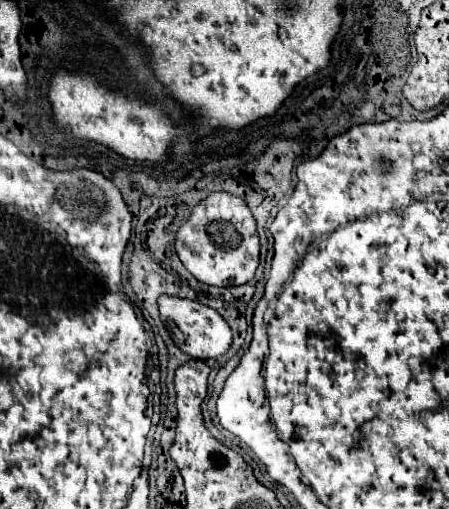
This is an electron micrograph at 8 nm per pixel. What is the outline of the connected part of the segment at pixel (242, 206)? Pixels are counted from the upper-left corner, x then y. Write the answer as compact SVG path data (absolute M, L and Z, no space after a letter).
M213 193L207 199L203 199L191 213L189 221L181 225L175 239L175 249L185 265L185 269L201 283L215 285L215 287L231 287L231 285L243 285L253 279L257 265L259 265L259 235L255 229L255 219L247 207L247 203L235 195L229 193Z

